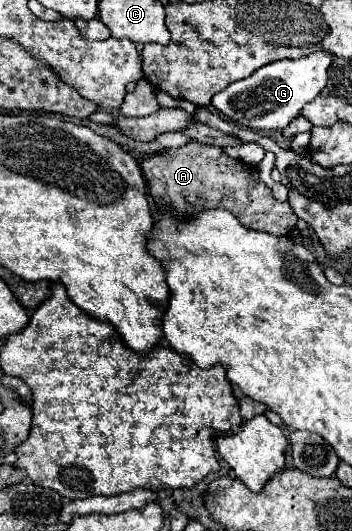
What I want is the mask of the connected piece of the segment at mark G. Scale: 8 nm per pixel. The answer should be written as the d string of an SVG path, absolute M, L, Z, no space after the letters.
M312 52L310 56L298 60L270 62L258 68L254 74L240 82L232 82L228 88L212 98L212 106L224 114L228 120L252 130L284 130L326 86L326 70L332 62L330 52Z

